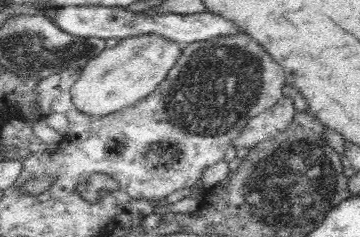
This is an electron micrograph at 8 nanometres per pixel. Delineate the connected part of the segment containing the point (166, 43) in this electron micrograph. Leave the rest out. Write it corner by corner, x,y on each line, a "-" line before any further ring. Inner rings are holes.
154,33
128,37
119,42
115,47
104,49
100,55
88,61
78,81
71,88
73,103
81,113
91,117
104,117
108,113
116,113
124,107
140,103
158,84
165,81
183,53
178,43

